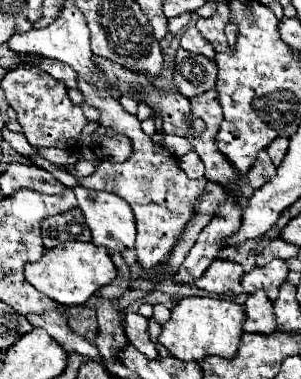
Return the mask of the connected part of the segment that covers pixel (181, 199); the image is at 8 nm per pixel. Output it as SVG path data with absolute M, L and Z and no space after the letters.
M78 78L78 88L82 90L86 104L90 104L100 112L98 124L104 128L112 128L114 132L128 134L128 138L134 144L134 152L126 162L122 164L100 162L94 174L80 180L80 186L114 192L130 204L138 228L138 238L136 238L138 262L144 270L158 270L168 262L174 246L180 240L180 234L184 232L188 222L196 216L194 208L198 198L204 194L208 180L206 178L190 180L186 172L180 168L180 164L176 162L176 156L166 148L156 146L150 140L150 136L142 132L140 120L128 114L116 98L106 98L106 94L94 94L94 90L90 90L90 84L82 82L82 78Z

